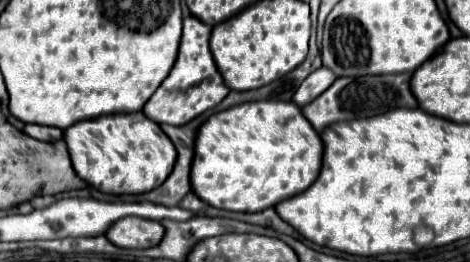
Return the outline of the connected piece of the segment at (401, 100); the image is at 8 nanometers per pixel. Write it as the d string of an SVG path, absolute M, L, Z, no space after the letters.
M403 72L399 76L359 76L359 78L337 78L323 96L303 106L305 118L313 124L317 132L323 132L329 124L353 118L377 116L395 108L417 108L417 100L409 88L411 72Z

